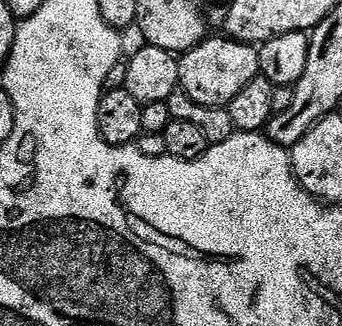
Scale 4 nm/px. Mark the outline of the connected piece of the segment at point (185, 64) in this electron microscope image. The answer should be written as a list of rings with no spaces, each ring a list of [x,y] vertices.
[[[224,35],[207,38],[190,52],[180,53],[177,65],[179,66],[180,91],[187,94],[199,106],[212,108],[228,108],[231,98],[247,86],[256,76],[261,75],[259,66],[259,51],[252,44],[240,44],[238,40],[230,40]]]

